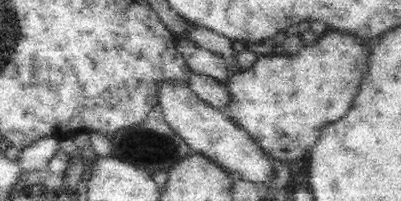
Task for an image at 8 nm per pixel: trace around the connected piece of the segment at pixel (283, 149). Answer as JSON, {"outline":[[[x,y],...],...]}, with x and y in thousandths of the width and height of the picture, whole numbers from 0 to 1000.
{"outline":[[[853,129],[818,134],[781,219],[753,229],[741,259],[706,249],[696,274],[646,284],[628,333],[574,378],[564,408],[584,488],[584,562],[666,776],[716,806],[746,786],[791,706],[798,637],[810,607],[830,607],[865,567],[885,498],[885,468],[900,438],[905,388],[920,368],[930,219],[938,224],[943,199],[945,174],[908,179]]]}

